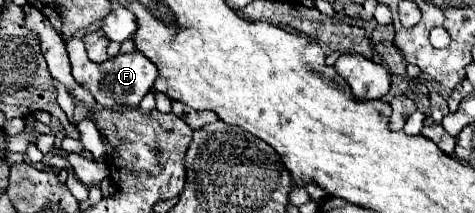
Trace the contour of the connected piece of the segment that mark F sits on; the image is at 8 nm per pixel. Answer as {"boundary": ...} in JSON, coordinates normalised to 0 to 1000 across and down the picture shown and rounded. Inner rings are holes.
{"boundary":[[[152,174],[139,192],[139,230],[143,230],[143,258],[147,258],[147,296],[152,296],[152,352],[164,390],[173,390],[177,408],[185,408],[198,446],[198,465],[206,474],[211,502],[291,502],[295,465],[320,418],[324,380],[328,380],[328,305],[295,258],[295,239],[282,239],[282,249],[253,249],[219,296],[198,296],[185,277],[181,258],[181,221],[173,202],[173,183],[164,174]]]}

